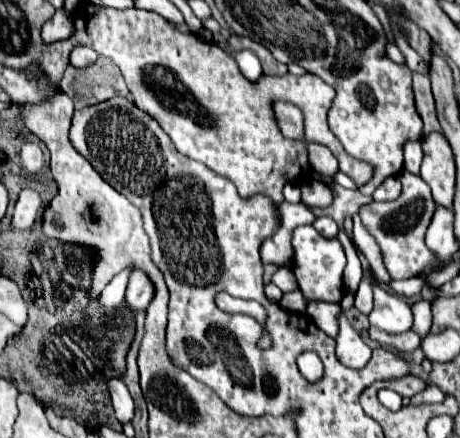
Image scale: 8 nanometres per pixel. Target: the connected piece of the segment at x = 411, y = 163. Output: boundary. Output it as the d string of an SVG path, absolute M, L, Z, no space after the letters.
M408 141L404 145L404 169L418 175L422 161L422 145L420 141Z

